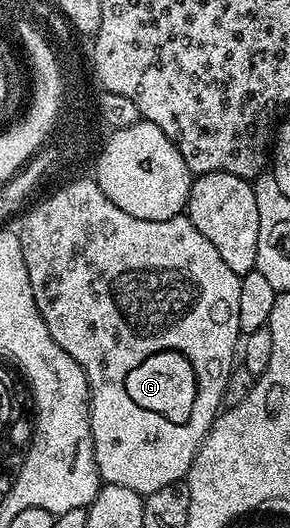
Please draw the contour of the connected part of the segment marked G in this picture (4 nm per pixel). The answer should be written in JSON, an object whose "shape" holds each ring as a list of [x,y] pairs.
{"shape":[[[81,178],[78,182],[69,182],[62,190],[45,198],[25,219],[19,229],[23,260],[27,264],[27,276],[31,280],[31,292],[35,296],[35,304],[47,324],[47,332],[83,368],[89,381],[89,423],[95,448],[95,464],[99,468],[102,483],[110,486],[131,488],[142,496],[151,492],[159,492],[159,488],[167,484],[182,481],[188,475],[191,464],[195,460],[197,450],[203,444],[207,432],[213,427],[219,411],[222,409],[224,389],[227,388],[229,373],[234,368],[239,354],[239,343],[243,335],[239,328],[239,288],[241,275],[231,272],[219,256],[215,244],[191,224],[188,216],[178,216],[171,220],[139,220],[135,216],[127,216],[123,208],[111,204],[107,196],[97,186],[96,181]]]}

